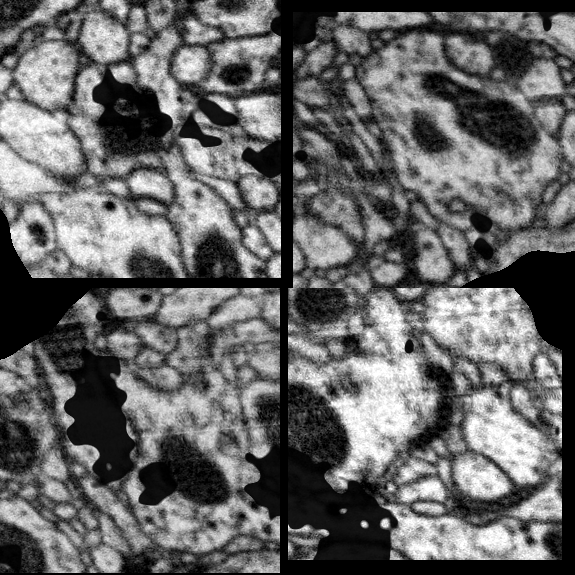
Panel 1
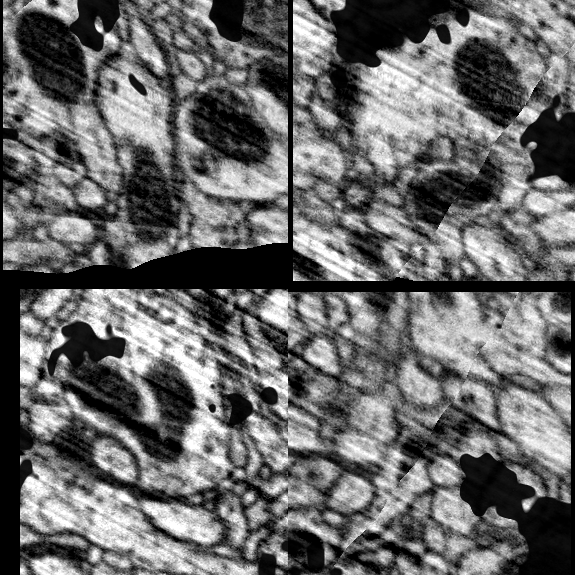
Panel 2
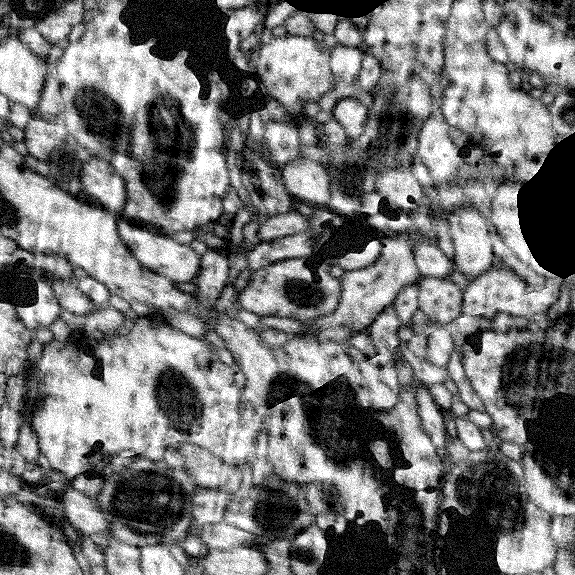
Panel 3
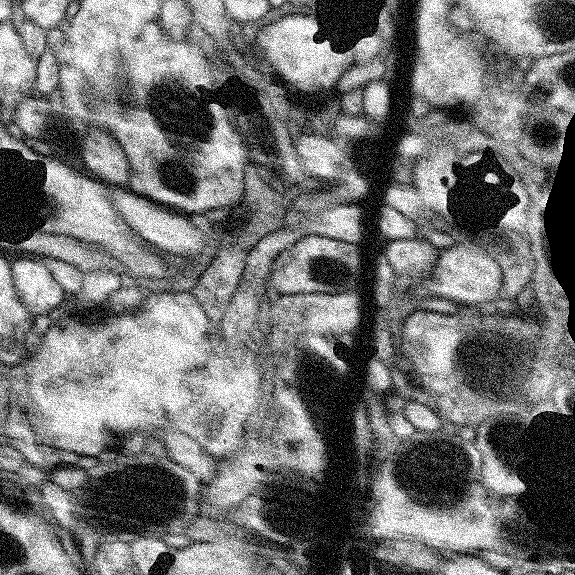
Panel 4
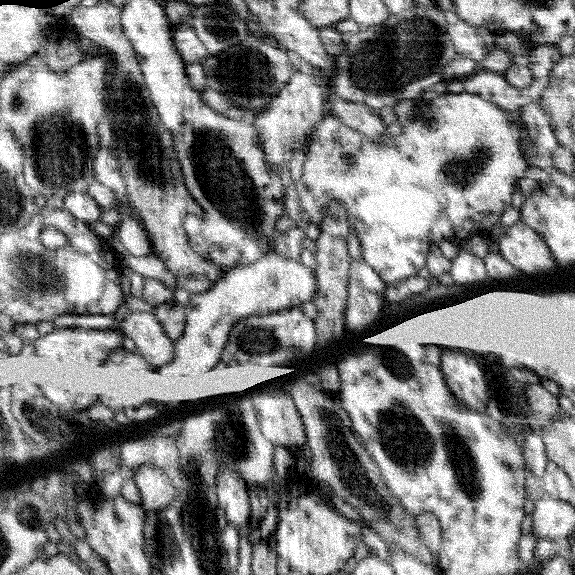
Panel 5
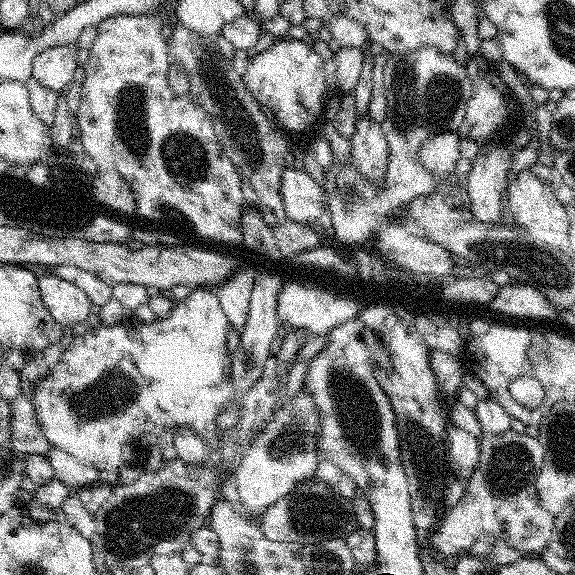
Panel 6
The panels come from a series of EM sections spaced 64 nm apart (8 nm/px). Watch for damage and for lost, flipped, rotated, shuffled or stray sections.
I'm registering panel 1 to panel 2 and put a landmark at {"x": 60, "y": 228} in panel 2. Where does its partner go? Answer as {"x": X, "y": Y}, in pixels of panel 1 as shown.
{"x": 145, "y": 301}

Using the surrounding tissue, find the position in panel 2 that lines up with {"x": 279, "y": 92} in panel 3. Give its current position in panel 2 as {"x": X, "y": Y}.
{"x": 273, "y": 344}

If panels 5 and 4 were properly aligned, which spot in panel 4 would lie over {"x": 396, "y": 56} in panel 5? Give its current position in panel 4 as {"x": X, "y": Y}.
{"x": 127, "y": 501}

